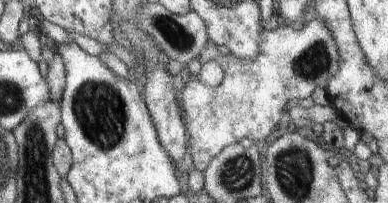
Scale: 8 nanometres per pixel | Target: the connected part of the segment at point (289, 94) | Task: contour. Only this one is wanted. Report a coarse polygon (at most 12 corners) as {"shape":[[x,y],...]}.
{"shape":[[319,18],[264,29],[253,61],[209,41],[220,86],[179,85],[194,168],[274,137],[338,74]]}

